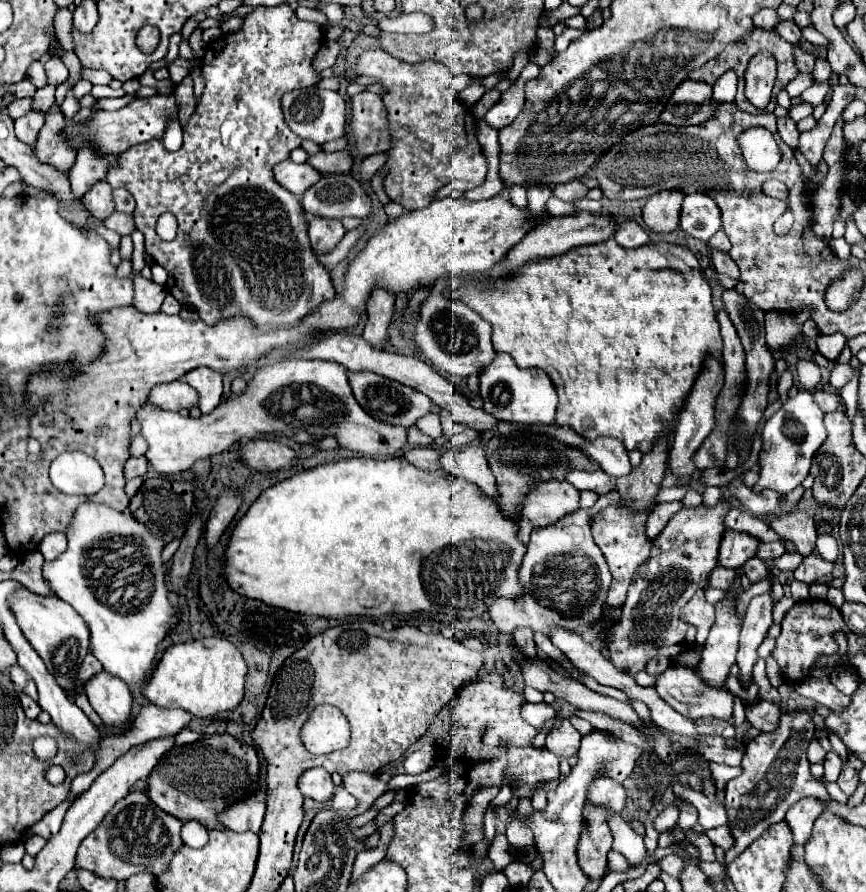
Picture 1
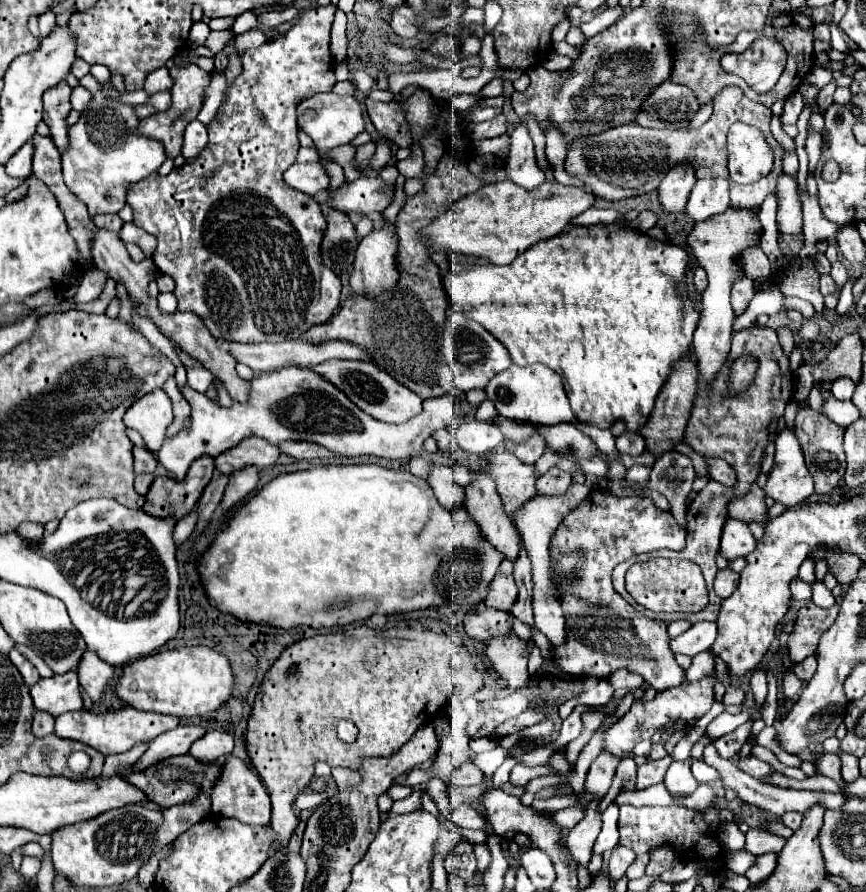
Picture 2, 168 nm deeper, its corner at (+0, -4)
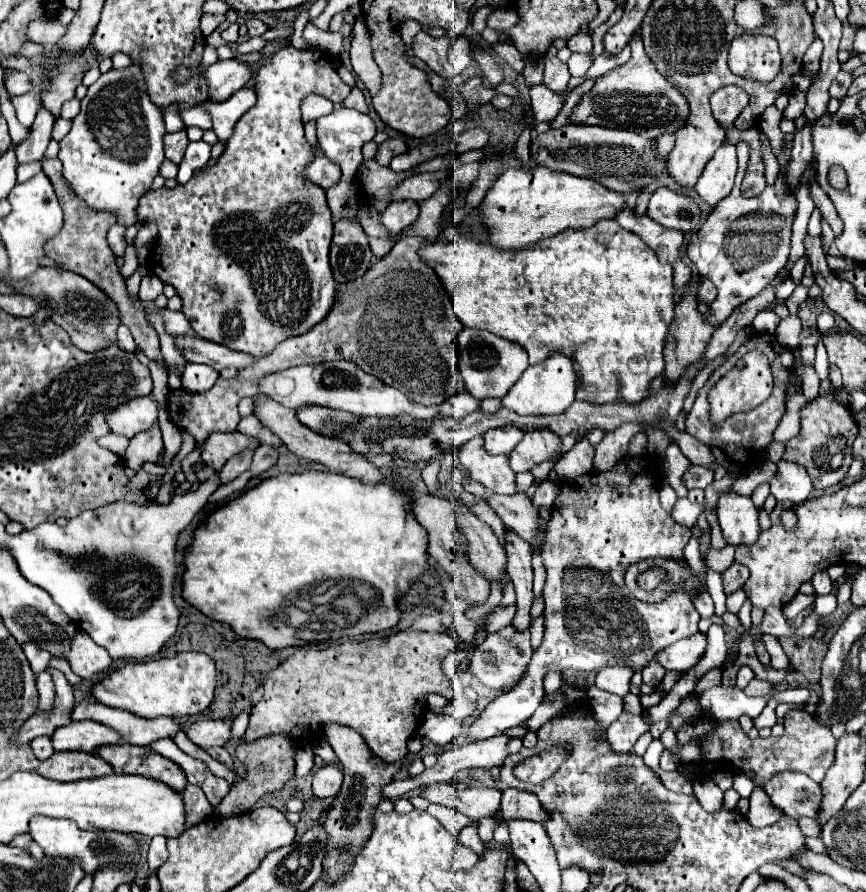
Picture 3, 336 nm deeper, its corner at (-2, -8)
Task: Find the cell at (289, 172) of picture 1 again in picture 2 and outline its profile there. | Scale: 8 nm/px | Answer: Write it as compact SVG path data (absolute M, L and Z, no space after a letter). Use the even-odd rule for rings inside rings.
M295 162L285 172L285 182L299 192L315 196L317 192L329 188L329 174L321 162L307 162L307 164Z

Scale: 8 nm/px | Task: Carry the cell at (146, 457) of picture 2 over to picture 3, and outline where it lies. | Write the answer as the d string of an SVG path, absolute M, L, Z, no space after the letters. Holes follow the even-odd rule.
M155 424L151 430L131 438L123 460L125 460L127 468L139 472L139 470L143 470L143 464L147 464L147 462L157 464L161 460L161 454L163 454L163 440L161 440L161 430Z

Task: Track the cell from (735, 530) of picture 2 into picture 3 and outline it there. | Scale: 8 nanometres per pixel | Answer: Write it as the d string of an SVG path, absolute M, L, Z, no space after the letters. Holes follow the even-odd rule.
M725 494L717 502L717 518L727 544L751 546L759 536L757 510L751 498L739 494Z

